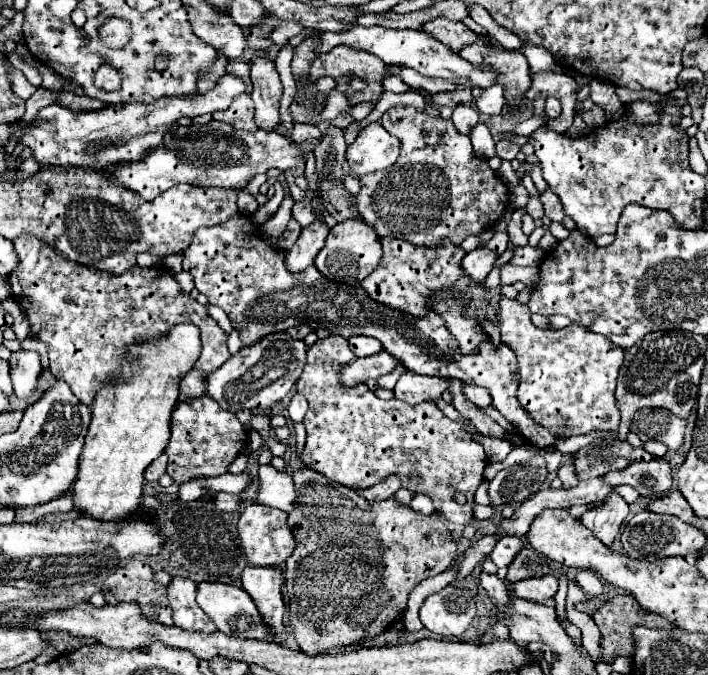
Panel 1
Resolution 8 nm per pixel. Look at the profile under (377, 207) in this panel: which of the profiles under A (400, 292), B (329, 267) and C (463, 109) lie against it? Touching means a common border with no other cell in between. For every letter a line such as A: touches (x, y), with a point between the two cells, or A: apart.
A: touches (420, 245)
B: touches (371, 228)
C: touches (457, 129)

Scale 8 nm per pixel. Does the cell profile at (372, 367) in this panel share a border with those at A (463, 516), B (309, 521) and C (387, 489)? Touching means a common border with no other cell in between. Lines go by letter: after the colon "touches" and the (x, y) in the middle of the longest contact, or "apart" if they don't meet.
A: touches (348, 383)
B: apart
C: apart

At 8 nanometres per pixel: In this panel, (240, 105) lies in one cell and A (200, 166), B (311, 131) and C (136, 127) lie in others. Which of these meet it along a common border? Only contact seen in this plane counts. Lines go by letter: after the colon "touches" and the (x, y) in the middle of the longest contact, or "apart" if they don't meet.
A: touches (234, 126)
B: apart
C: touches (230, 104)

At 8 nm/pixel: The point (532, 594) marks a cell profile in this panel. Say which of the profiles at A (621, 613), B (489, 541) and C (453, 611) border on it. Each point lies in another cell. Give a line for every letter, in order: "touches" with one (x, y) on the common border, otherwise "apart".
A: apart
B: apart
C: apart

